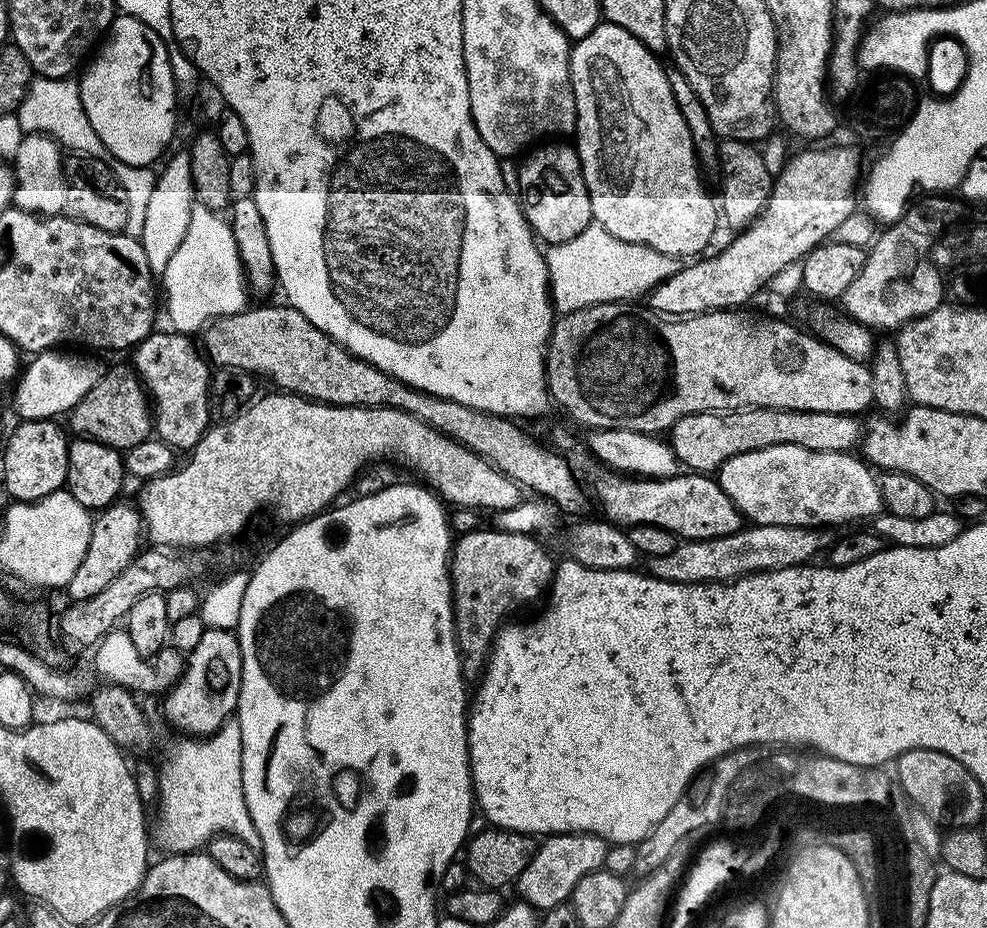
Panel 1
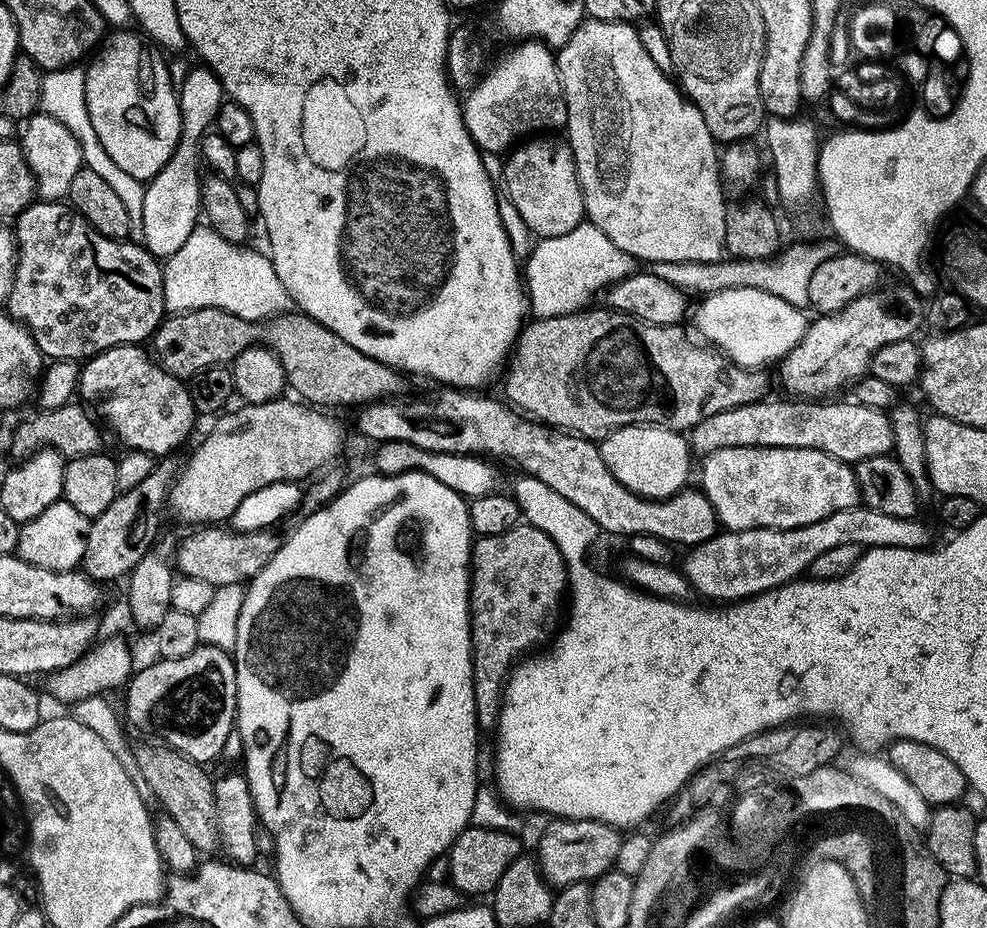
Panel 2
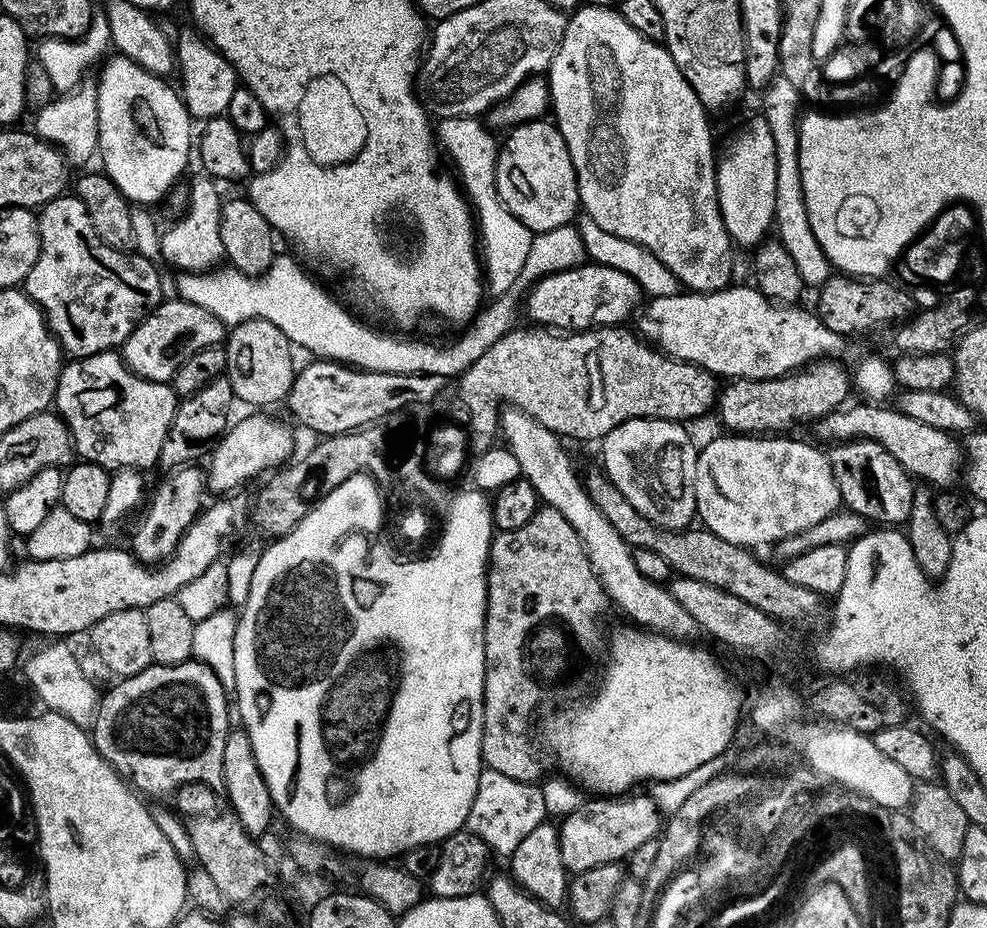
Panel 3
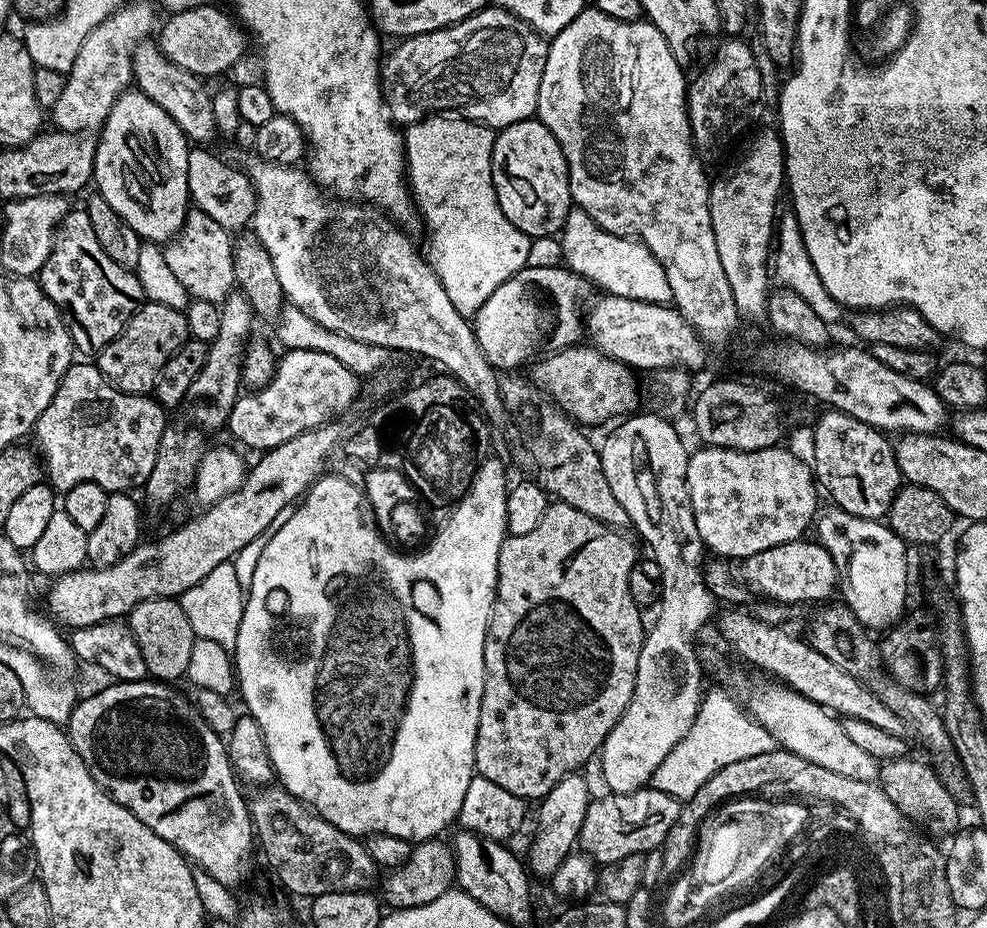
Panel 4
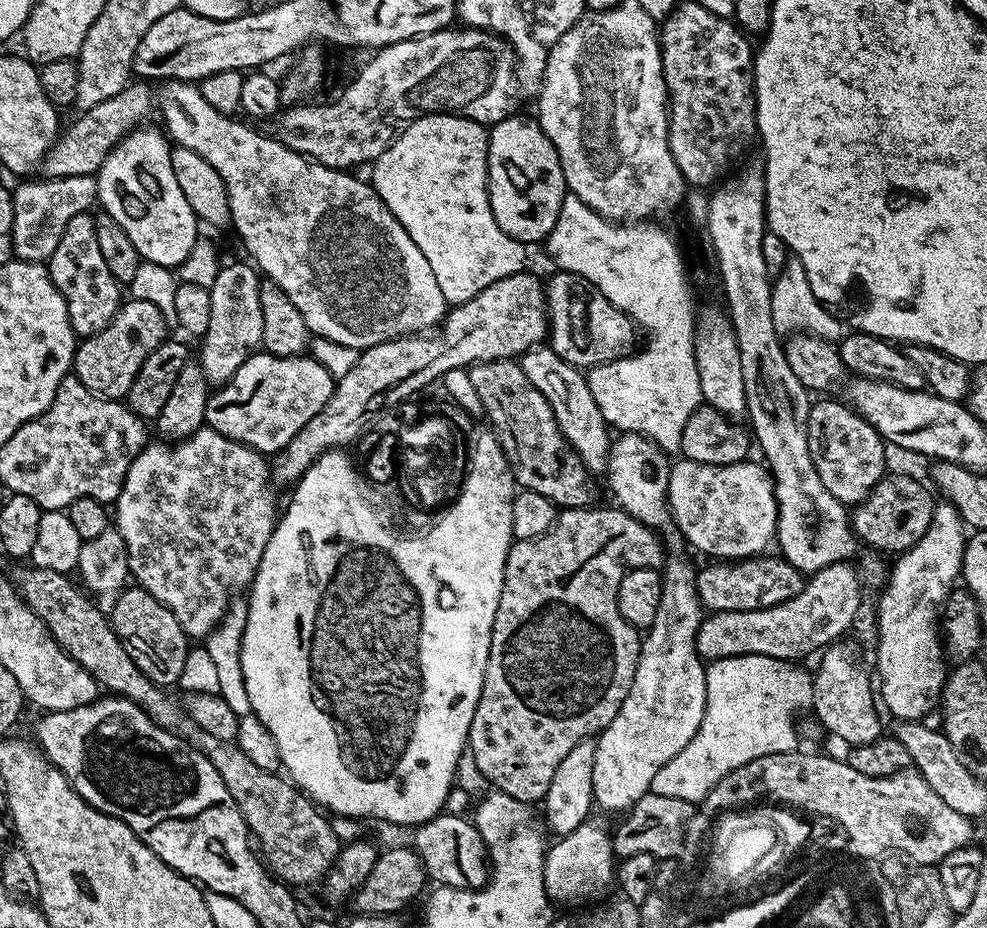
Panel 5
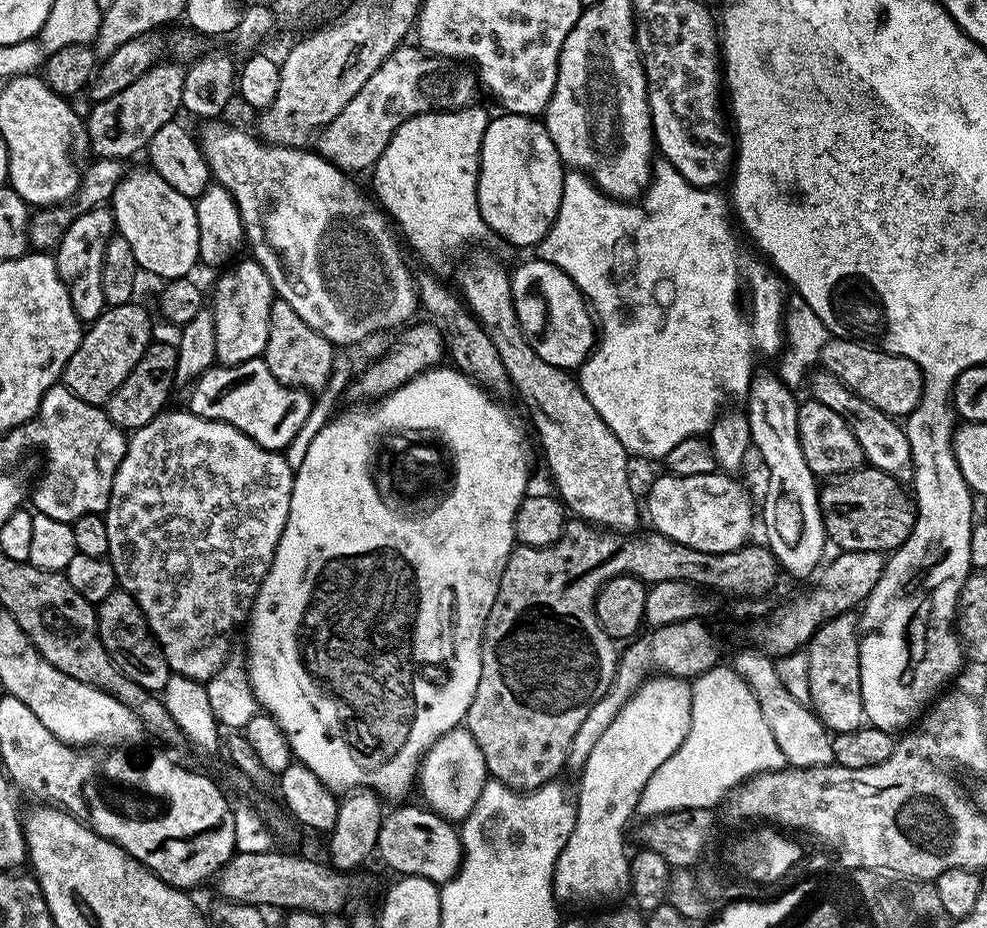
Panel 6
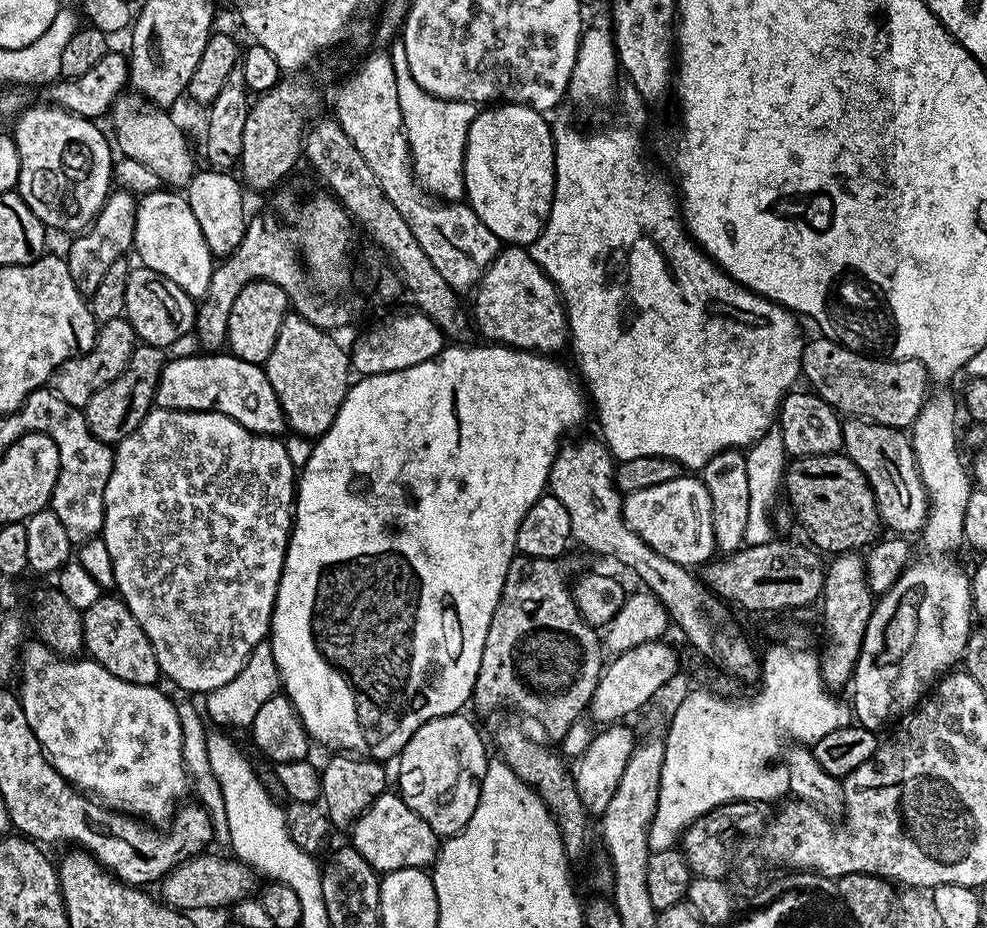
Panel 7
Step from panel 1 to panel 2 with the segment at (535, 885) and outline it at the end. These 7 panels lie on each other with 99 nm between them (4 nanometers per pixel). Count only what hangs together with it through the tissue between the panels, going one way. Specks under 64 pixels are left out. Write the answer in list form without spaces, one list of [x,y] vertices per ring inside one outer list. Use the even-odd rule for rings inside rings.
[[[556,818],[540,836],[538,867],[549,886],[559,890],[571,884],[594,882],[604,872],[613,871],[622,839],[611,824],[597,820],[566,820]]]

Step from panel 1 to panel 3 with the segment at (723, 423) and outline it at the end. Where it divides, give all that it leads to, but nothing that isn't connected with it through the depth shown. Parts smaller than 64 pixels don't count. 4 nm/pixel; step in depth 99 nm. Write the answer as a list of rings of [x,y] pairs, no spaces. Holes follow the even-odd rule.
[[[859,402],[853,408],[841,406],[836,411],[819,417],[815,421],[816,432],[827,442],[843,442],[845,440],[873,440],[881,444],[894,458],[905,468],[909,476],[928,486],[935,486],[940,490],[948,490],[953,487],[955,480],[959,481],[962,476],[962,444],[951,432],[943,432],[934,426],[926,426],[926,422],[918,422],[918,418],[910,418],[899,407],[884,408],[880,402]]]

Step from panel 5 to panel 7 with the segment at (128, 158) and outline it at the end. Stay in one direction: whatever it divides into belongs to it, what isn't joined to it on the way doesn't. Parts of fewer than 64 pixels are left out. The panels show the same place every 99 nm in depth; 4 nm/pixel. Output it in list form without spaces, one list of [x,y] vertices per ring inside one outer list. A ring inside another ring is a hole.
[[[179,191],[145,192],[139,197],[134,226],[134,252],[140,255],[139,263],[143,267],[164,275],[184,290],[186,295],[203,298],[206,294],[214,257],[207,248],[206,238],[199,229],[193,211]]]

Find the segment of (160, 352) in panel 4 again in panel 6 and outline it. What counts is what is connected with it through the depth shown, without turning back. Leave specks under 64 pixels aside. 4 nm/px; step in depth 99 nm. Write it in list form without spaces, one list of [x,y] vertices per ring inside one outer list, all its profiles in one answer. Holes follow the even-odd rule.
[[[139,302],[114,306],[113,308],[105,307],[104,313],[97,320],[91,321],[87,325],[86,331],[81,335],[78,350],[74,350],[74,354],[64,367],[62,383],[75,396],[82,398],[82,402],[90,402],[101,406],[107,405],[110,394],[114,394],[114,390],[118,390],[118,386],[122,386],[122,382],[126,382],[130,370],[134,370],[134,366],[138,366],[142,354],[148,349],[149,344],[153,343],[153,323],[153,317],[148,317],[147,310]]]

